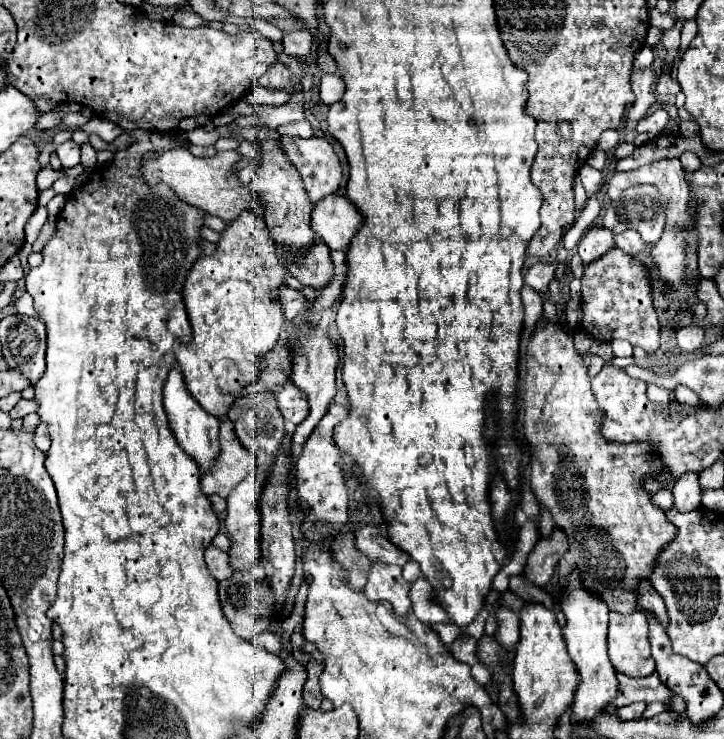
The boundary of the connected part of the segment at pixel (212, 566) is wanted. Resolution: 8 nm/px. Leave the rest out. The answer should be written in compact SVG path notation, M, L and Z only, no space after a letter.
M209 546L205 550L205 564L207 564L211 576L217 578L219 582L231 578L231 574L233 574L233 570L229 566L229 560L227 560L227 554L223 550L215 548L215 546Z

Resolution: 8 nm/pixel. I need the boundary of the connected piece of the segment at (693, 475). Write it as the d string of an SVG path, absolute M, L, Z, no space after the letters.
M687 472L675 482L673 496L675 496L675 508L679 512L691 512L701 506L701 488L697 478L699 478L697 472Z

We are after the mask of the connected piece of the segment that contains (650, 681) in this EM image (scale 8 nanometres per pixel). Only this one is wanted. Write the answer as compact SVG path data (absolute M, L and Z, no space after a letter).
M653 672L645 678L631 678L625 674L617 674L617 680L619 680L617 708L641 700L645 704L663 702L665 706L671 706L673 712L679 712L679 714L685 712L683 698L671 694L671 690L667 690L667 686L663 686L663 682L659 680L657 672Z

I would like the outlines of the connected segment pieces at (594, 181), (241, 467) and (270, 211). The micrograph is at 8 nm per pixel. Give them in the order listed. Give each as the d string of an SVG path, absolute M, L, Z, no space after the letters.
M585 166L585 168L579 172L579 176L585 178L587 184L591 184L589 188L585 188L587 194L597 194L597 192L601 192L601 186L603 186L603 176L601 176L601 172Z
M231 420L221 422L221 434L219 434L221 454L211 468L211 474L205 474L201 480L201 490L205 496L219 494L221 498L227 498L227 494L247 478L247 474L255 472L255 454L251 450L243 450L239 446L239 440L235 438L235 430L231 426Z
M243 128L243 138L245 140L259 140L263 146L263 158L259 164L259 170L255 174L255 180L251 182L251 190L259 194L259 198L265 204L265 222L271 234L271 240L277 246L289 246L293 250L305 250L311 244L315 244L315 232L311 230L311 200L305 192L301 174L291 166L287 156L279 150L277 140L263 140L257 136L255 128Z

